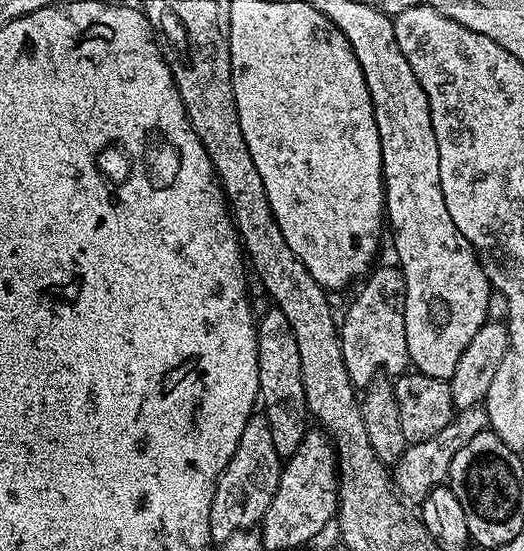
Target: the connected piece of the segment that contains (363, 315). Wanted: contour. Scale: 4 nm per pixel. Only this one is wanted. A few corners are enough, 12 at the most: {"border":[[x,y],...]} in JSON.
{"border":[[377,266],[338,327],[353,387],[409,370],[406,285]]}

